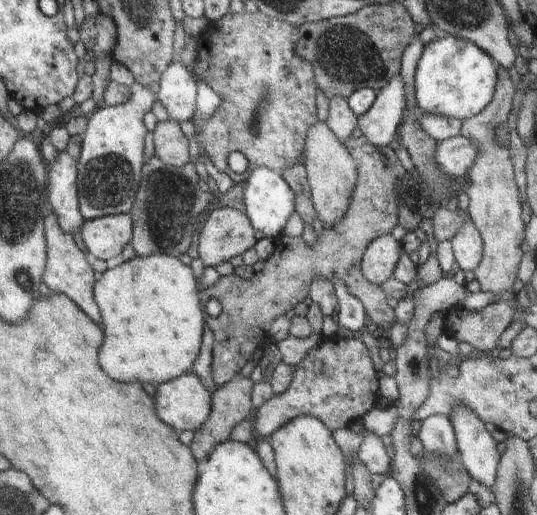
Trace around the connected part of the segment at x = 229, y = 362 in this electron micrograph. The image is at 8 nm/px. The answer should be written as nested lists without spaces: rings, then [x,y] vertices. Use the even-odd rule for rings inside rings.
[[[363,135],[350,137],[346,143],[357,163],[359,183],[352,194],[347,214],[334,226],[324,226],[322,238],[317,237],[315,247],[309,247],[302,237],[292,238],[281,233],[274,238],[274,251],[265,261],[264,268],[255,272],[252,278],[240,278],[236,274],[220,276],[216,285],[200,292],[204,320],[214,336],[211,374],[218,388],[238,375],[258,346],[271,340],[268,331],[272,321],[308,297],[314,276],[325,277],[332,283],[334,278],[346,282],[349,292],[362,302],[374,330],[383,328],[388,335],[395,323],[394,308],[386,302],[384,290],[366,279],[362,259],[372,241],[400,227],[402,198],[398,187],[401,176],[407,171],[398,160],[394,146],[375,146]],[[210,299],[216,299],[222,305],[222,312],[216,317],[206,313]]]

